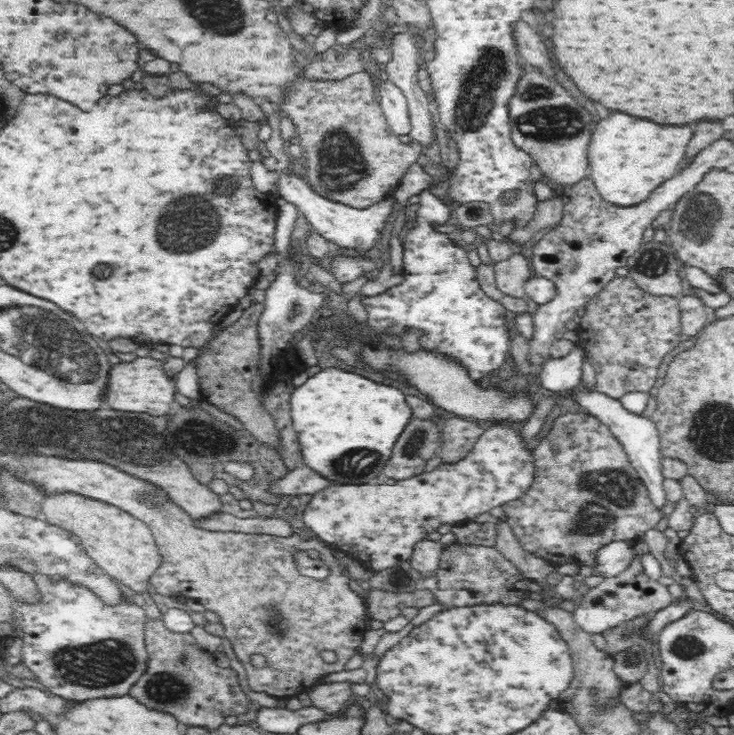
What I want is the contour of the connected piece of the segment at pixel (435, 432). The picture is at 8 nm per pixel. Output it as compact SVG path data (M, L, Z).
M412 418L398 438L390 460L384 464L384 474L397 481L424 473L426 462L438 453L440 429L432 420Z

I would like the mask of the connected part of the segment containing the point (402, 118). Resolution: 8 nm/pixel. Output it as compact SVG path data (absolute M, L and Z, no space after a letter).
M392 81L378 82L379 104L392 133L396 135L409 135L411 119L407 98L398 85Z

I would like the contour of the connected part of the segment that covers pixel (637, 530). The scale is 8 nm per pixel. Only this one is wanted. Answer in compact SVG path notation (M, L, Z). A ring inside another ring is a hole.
M563 411L553 420L548 435L533 449L536 476L532 486L522 494L522 498L506 502L501 507L508 515L507 523L515 536L514 530L534 530L530 532L526 549L534 550L534 542L540 542L544 548L540 552L558 552L564 550L564 542L578 542L580 562L582 558L597 554L610 542L634 542L642 538L646 531L657 528L666 513L652 502L646 485L638 478L638 472L622 448L609 426L589 413ZM600 498L606 498L604 504L608 512L612 512L608 526L594 524L596 516L592 516L592 512L596 514L602 504ZM594 528L602 530L594 534L590 532Z

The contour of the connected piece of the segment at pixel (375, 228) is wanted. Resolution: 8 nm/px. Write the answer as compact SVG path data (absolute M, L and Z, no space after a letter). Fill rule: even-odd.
M291 170L281 172L276 185L276 192L272 192L270 196L272 198L282 197L282 199L294 204L299 214L306 216L307 221L315 231L320 236L327 238L330 243L343 249L355 249L362 252L370 251L373 247L379 246L376 245L376 242L381 238L381 233L395 203L394 197L388 197L368 208L357 209L320 196L306 182L305 178L297 176Z

